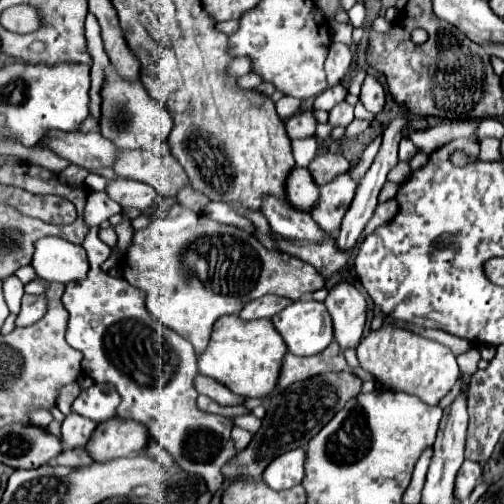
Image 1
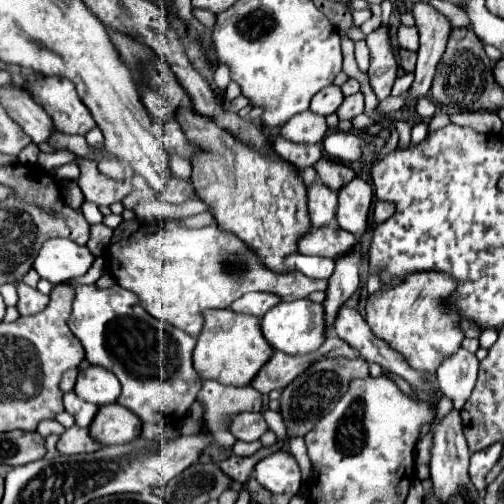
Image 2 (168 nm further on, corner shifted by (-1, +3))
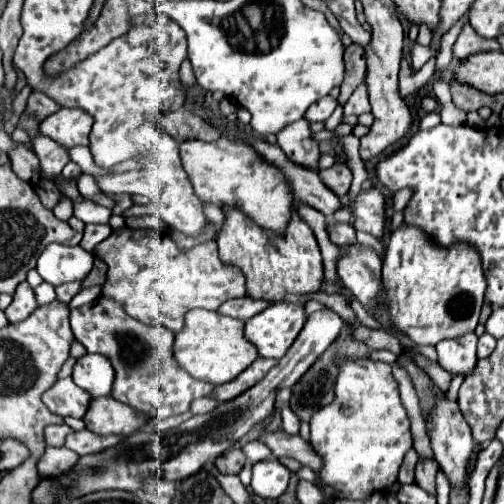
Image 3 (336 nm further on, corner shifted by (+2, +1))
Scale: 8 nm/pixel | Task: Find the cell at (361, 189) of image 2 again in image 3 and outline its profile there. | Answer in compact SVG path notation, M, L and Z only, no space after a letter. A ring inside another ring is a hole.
M376 188L362 190L360 196L356 198L354 228L382 238L386 232L386 226L388 226L386 204L388 204L388 198L380 190L376 190Z

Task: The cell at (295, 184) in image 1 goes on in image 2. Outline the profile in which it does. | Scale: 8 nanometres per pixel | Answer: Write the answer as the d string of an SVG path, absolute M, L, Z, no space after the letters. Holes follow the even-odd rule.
M315 180L307 186L307 210L309 210L309 218L311 218L313 226L333 224L335 222L335 204L337 204L337 194L331 192L319 180Z

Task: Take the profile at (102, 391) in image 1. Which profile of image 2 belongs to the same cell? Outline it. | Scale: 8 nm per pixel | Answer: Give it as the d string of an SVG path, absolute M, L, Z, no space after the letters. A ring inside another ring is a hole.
M89 366L77 376L75 394L81 400L91 402L95 406L105 406L117 402L121 394L121 384L113 372L107 372L105 368Z

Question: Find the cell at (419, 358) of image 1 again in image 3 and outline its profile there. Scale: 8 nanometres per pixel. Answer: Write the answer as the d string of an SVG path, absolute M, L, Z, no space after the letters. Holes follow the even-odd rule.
M400 224L386 246L382 278L386 286L386 304L392 322L418 346L434 346L444 338L456 338L478 326L480 308L486 292L486 276L478 250L468 242L456 242L452 246L440 246L432 236L424 234L422 228L412 224Z

